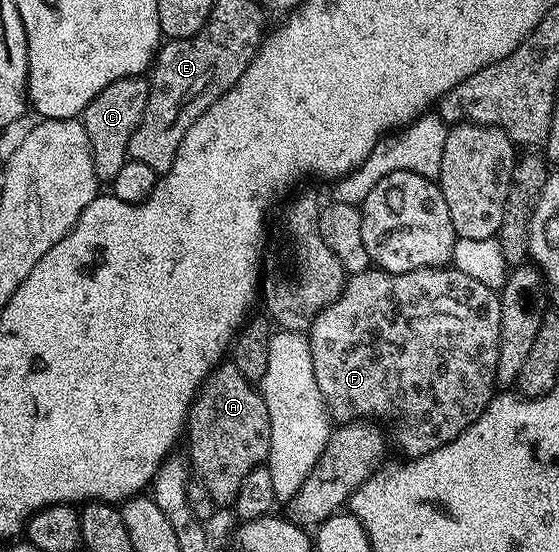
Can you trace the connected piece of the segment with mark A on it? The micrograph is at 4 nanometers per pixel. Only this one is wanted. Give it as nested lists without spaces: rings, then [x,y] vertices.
[[[233,364],[215,366],[194,396],[184,434],[190,437],[188,466],[193,477],[208,488],[215,507],[229,507],[238,497],[240,484],[270,457],[272,428],[261,389],[245,379]]]

